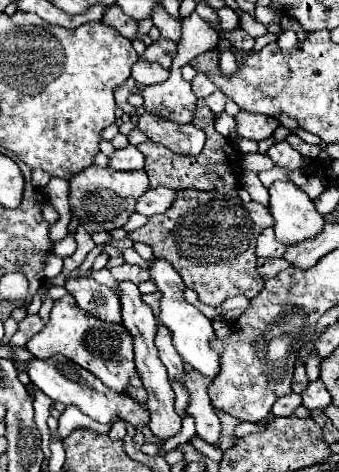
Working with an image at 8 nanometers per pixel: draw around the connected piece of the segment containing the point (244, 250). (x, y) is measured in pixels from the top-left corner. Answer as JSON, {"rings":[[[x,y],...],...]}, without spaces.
{"rings":[[[184,189],[178,191],[176,201],[172,207],[162,215],[152,215],[148,223],[136,231],[130,233],[132,241],[140,241],[152,247],[154,257],[164,259],[176,267],[176,273],[182,277],[186,287],[192,287],[200,301],[210,307],[220,307],[228,297],[234,295],[246,295],[252,299],[258,295],[264,287],[264,279],[256,271],[256,237],[266,229],[272,227],[272,215],[266,205],[258,201],[242,203],[240,197],[228,197],[224,193],[206,193],[206,191],[194,191]]]}

